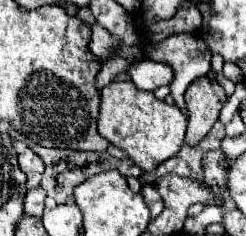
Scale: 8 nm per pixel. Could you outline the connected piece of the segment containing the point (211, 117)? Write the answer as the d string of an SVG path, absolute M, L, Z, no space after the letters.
M208 75L198 77L186 89L186 107L188 107L188 131L186 143L198 143L216 123L220 109L226 103L226 93L218 81L212 81Z

